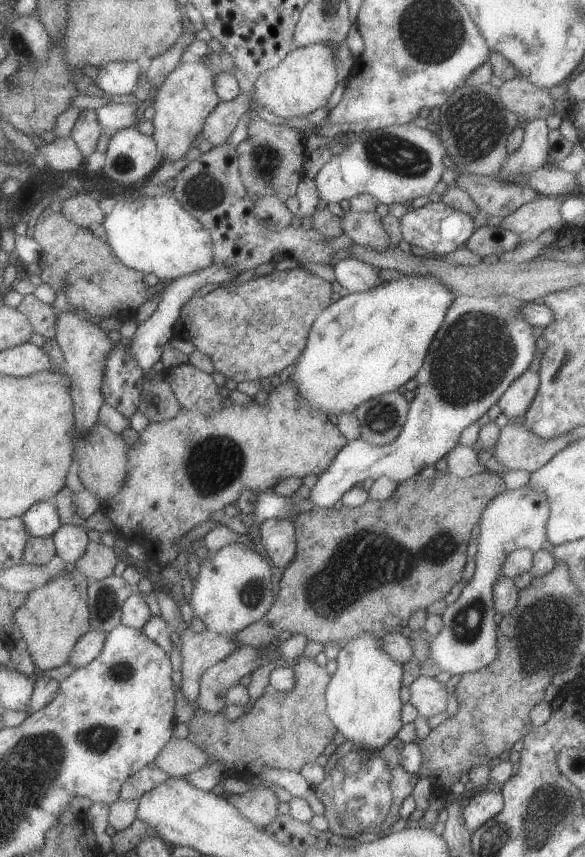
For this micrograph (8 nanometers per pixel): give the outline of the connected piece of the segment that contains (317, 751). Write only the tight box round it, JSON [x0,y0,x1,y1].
[187,656,335,777]

